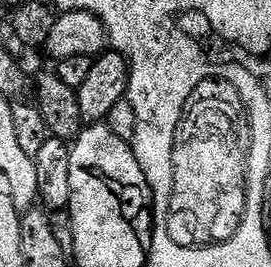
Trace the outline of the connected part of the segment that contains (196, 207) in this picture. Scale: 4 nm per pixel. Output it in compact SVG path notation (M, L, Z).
M227 80L201 82L189 98L173 142L173 178L169 184L175 187L175 193L165 221L169 238L177 246L205 248L208 244L224 244L237 234L247 209L247 153L251 151L251 123L247 114L239 91Z

